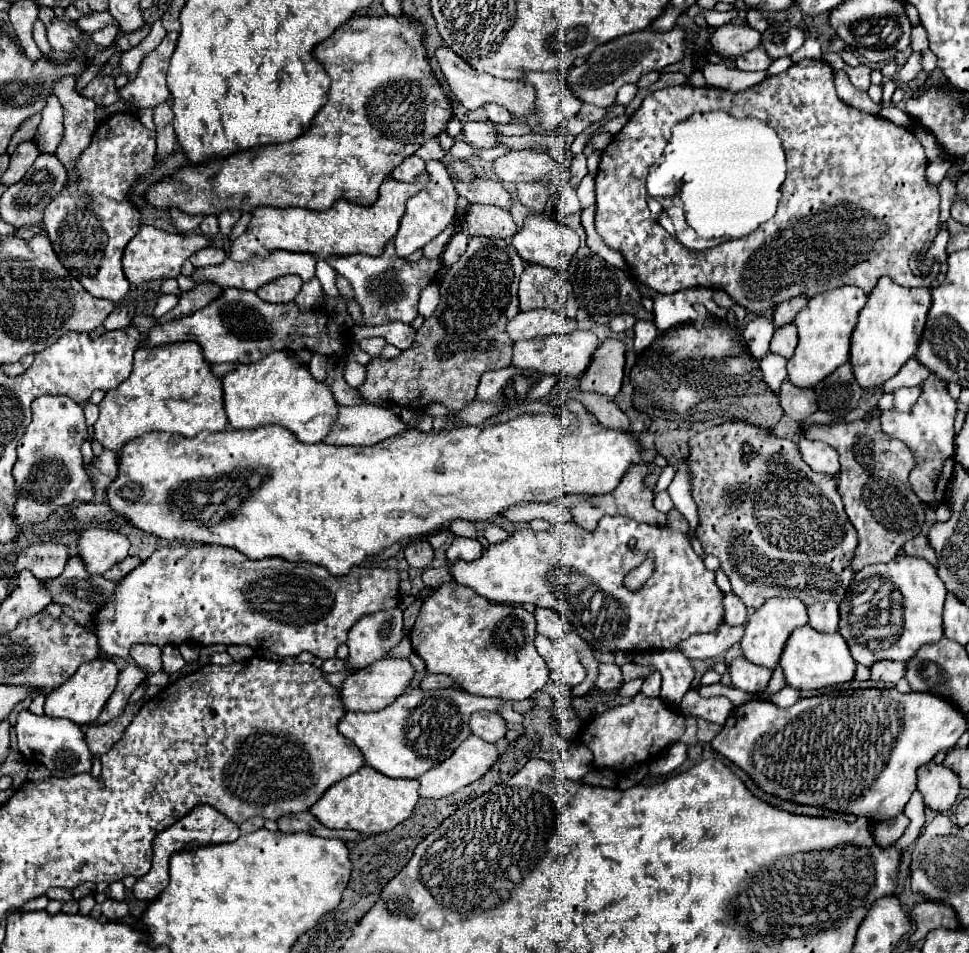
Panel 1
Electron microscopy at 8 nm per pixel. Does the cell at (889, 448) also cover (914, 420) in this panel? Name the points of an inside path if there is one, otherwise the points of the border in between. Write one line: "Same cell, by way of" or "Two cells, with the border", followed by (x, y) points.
Two cells, with the border (880, 419), (882, 432), (887, 437), (898, 439), (907, 444), (908, 448), (911, 448), (911, 451), (914, 453), (916, 467), (910, 474), (911, 482)

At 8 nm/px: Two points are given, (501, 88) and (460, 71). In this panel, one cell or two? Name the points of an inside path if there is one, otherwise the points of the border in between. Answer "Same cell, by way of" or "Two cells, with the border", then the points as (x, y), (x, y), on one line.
Same cell, by way of (480, 83)

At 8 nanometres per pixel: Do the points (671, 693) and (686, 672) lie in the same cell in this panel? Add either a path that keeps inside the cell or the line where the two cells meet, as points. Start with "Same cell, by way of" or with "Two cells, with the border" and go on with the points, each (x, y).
Same cell, by way of (688, 679)

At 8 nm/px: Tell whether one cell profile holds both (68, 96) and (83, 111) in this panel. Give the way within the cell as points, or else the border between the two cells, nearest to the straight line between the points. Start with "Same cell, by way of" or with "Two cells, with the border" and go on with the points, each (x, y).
Same cell, by way of (78, 102)

